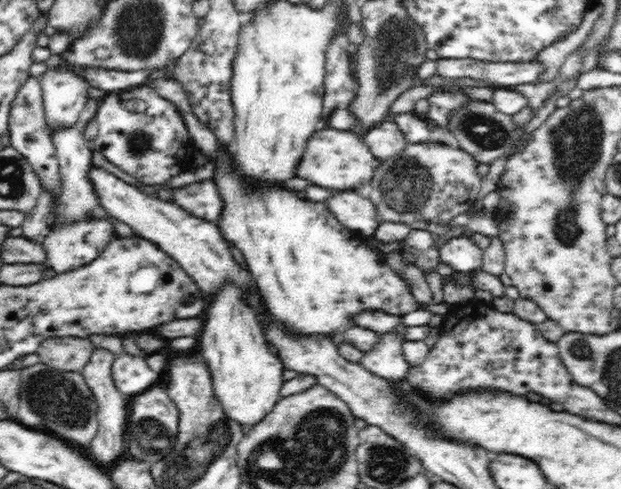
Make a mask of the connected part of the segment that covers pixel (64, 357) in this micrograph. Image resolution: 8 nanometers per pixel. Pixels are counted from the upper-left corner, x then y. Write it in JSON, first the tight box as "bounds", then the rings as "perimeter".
{"bounds":[37,337,94,373],"perimeter":[[[88,337],[49,338],[40,343],[37,354],[42,363],[54,369],[82,373],[94,349]]]}

